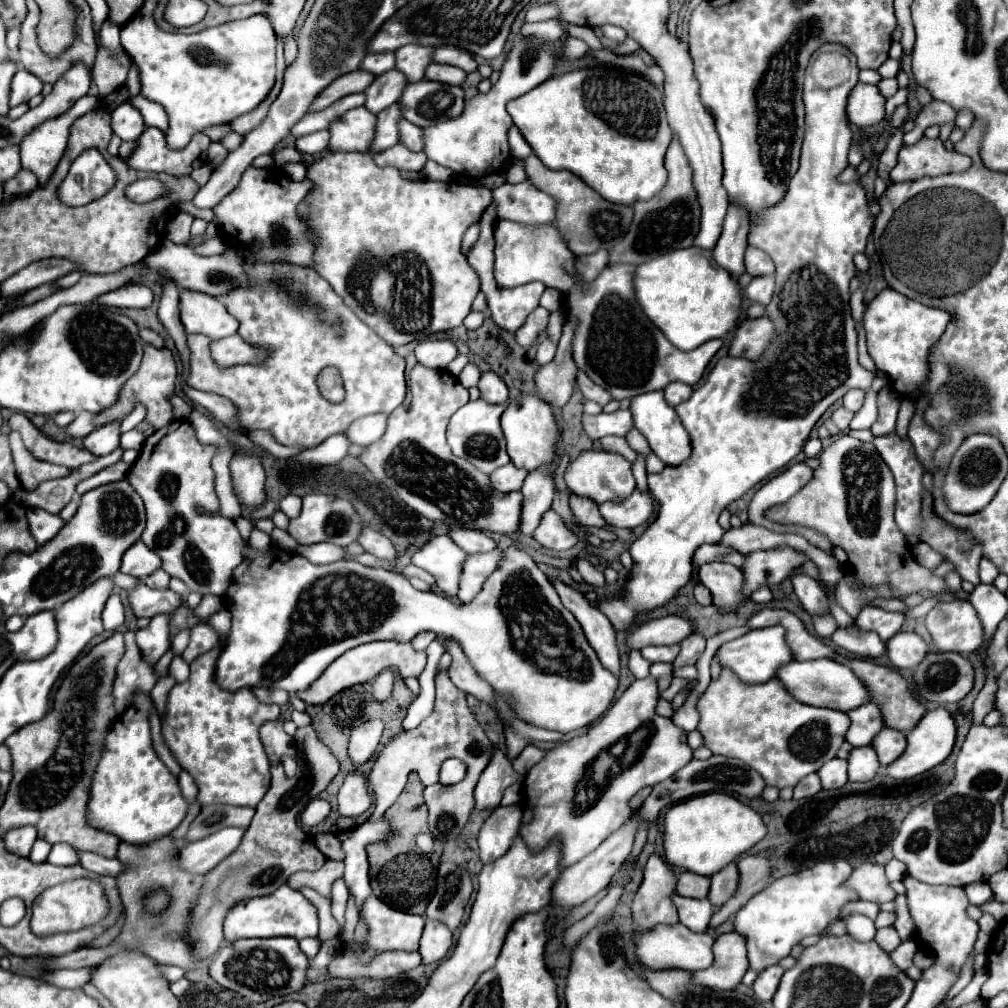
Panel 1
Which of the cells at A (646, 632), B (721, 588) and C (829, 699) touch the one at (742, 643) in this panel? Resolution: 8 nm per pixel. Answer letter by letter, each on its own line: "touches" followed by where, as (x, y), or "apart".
A: apart
B: apart
C: touches (780, 666)

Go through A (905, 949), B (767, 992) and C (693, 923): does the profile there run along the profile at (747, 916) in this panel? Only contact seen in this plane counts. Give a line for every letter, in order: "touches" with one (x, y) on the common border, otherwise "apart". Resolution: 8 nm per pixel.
A: apart
B: touches (767, 967)
C: apart

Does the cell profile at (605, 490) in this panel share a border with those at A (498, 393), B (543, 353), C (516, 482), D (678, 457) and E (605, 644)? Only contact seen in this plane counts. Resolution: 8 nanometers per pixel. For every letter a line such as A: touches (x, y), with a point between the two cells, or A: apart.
A: apart
B: apart
C: apart
D: apart
E: apart

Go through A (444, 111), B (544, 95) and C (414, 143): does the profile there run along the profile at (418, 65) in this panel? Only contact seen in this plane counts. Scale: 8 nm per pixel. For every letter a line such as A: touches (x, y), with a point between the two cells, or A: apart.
A: touches (415, 81)
B: apart
C: apart

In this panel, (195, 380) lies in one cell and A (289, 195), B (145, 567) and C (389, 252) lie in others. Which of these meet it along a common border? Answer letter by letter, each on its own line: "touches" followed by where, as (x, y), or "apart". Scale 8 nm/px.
A: touches (281, 262)
B: apart
C: touches (351, 309)

